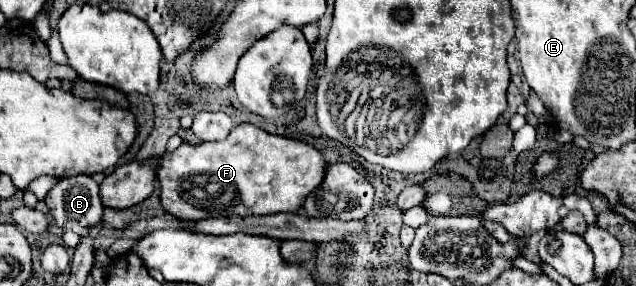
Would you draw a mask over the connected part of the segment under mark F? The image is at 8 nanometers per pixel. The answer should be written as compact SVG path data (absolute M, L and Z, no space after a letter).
M238 124L232 128L226 140L204 142L198 146L182 144L174 152L166 152L162 158L162 168L158 170L160 182L160 202L168 214L178 220L202 220L212 216L254 216L254 214L276 214L276 212L298 212L304 198L322 186L328 162L320 150L302 140L292 140L286 136L268 134L252 124Z

